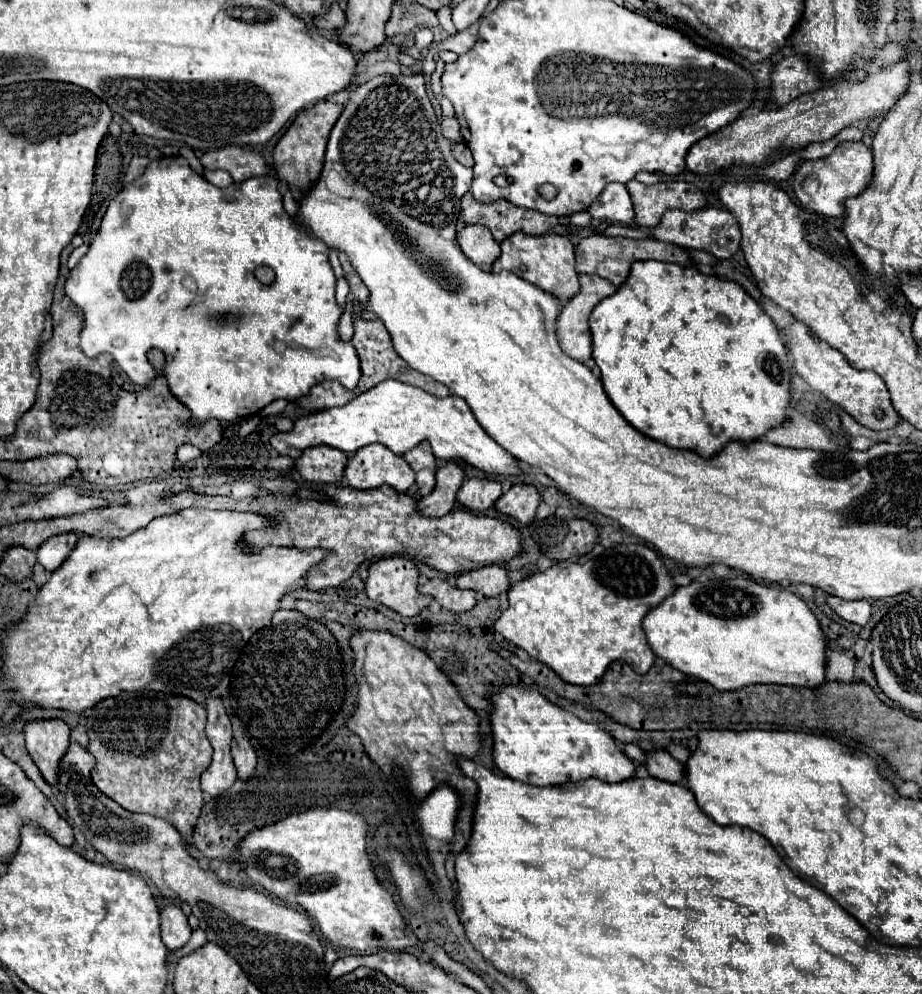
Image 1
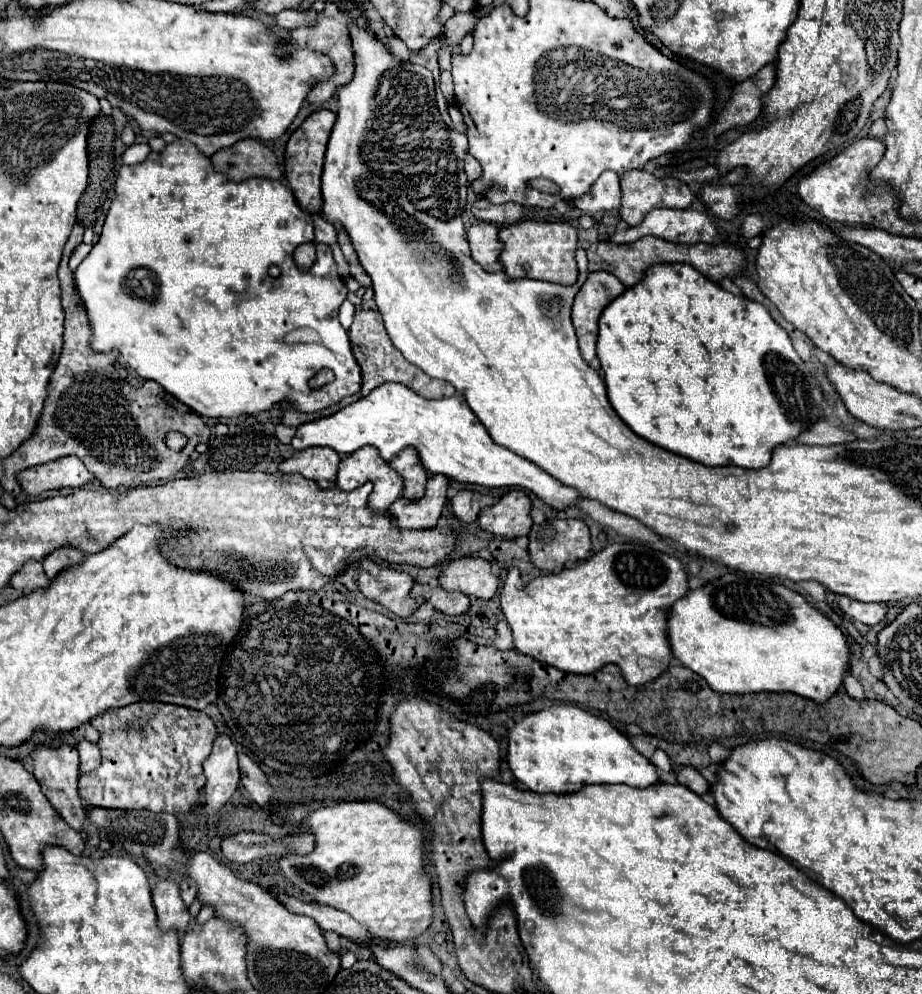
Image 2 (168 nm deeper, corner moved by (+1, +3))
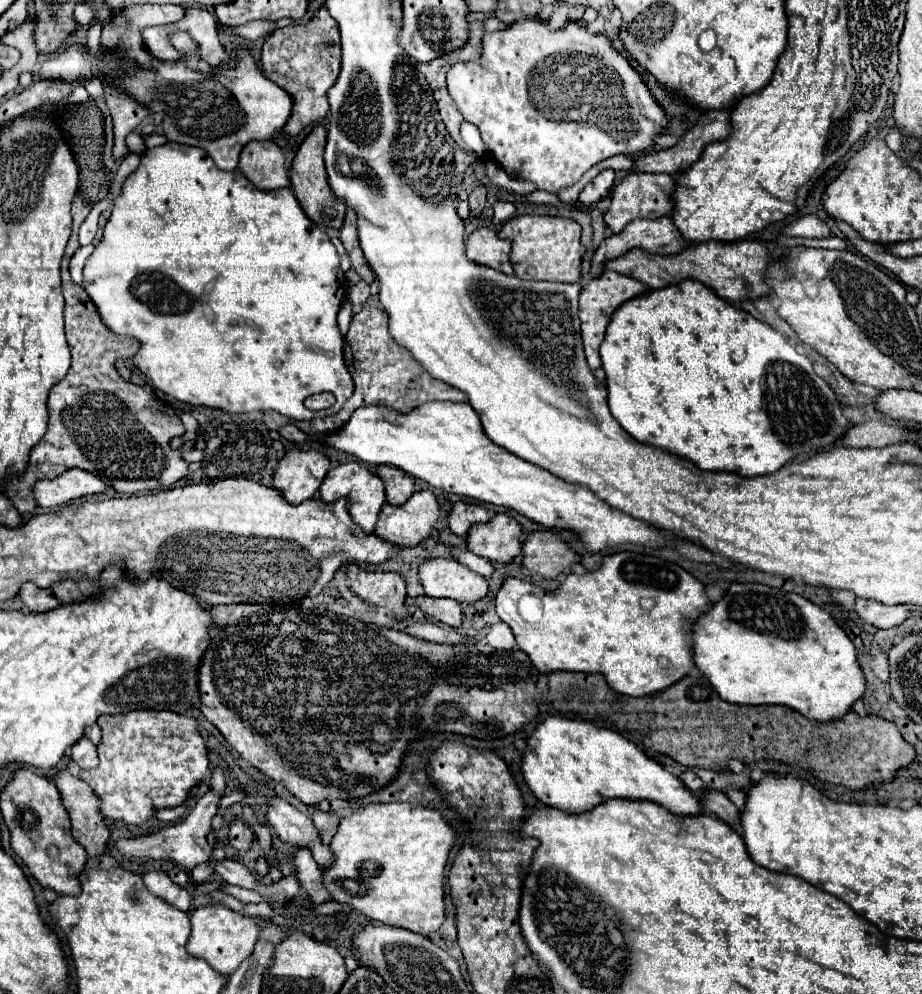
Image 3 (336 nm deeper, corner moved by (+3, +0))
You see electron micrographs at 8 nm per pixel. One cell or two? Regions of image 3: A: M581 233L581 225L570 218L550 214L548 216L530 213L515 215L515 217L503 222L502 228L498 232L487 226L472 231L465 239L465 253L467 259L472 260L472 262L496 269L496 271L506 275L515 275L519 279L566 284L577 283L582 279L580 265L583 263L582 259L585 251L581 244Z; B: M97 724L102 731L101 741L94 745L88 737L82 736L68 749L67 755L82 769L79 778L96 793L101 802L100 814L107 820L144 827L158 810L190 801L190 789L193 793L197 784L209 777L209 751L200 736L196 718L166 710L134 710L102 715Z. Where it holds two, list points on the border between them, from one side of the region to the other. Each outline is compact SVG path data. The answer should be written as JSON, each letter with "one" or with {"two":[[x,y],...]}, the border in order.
{"A":{"two":[[497,232],[499,236],[505,237],[510,243],[509,260],[515,274]]},"B":{"two":[[97,745],[97,765],[82,770]]}}

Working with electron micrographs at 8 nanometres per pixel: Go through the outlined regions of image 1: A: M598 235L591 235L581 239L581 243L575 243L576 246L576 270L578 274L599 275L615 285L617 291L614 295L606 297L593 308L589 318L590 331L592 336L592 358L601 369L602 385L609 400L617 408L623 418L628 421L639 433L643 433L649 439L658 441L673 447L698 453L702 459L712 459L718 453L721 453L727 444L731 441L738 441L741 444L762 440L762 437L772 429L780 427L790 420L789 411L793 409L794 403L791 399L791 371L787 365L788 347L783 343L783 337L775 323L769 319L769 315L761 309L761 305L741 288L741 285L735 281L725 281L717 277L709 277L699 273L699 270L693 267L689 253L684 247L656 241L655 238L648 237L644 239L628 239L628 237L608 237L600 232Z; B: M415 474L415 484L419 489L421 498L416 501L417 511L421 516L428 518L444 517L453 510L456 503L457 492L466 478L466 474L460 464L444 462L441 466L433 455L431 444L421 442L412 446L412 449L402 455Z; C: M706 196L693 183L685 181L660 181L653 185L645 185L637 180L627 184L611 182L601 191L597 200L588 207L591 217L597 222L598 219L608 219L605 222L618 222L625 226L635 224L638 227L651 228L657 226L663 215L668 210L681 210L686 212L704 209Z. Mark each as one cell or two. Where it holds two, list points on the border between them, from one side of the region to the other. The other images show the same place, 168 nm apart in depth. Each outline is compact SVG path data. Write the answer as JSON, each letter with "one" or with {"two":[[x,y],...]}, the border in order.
{"A":{"two":[[692,266],[654,259],[635,261],[630,266],[628,275],[618,288]]},"B":{"two":[[440,466],[436,469],[435,482],[431,492],[421,496]]},"C":{"two":[[626,184],[625,187],[633,207],[634,223]]}}

